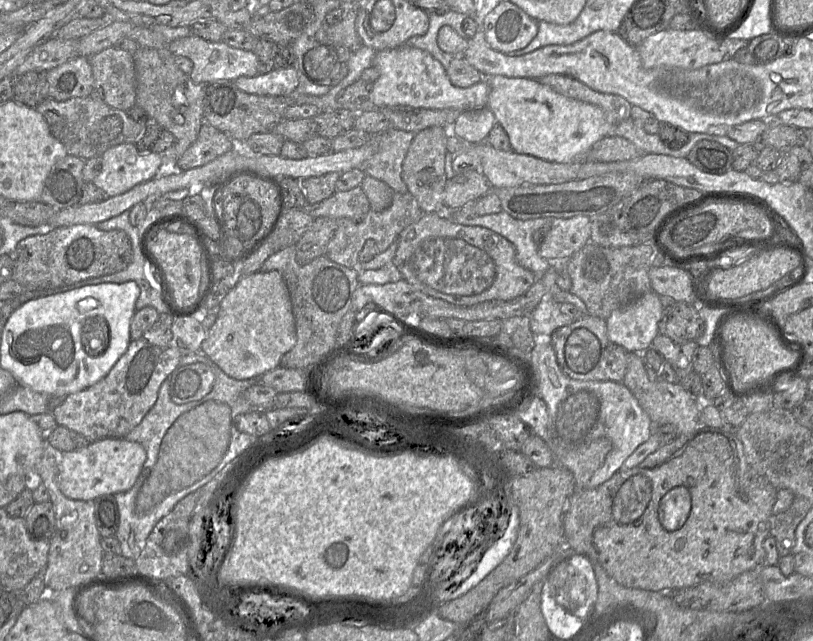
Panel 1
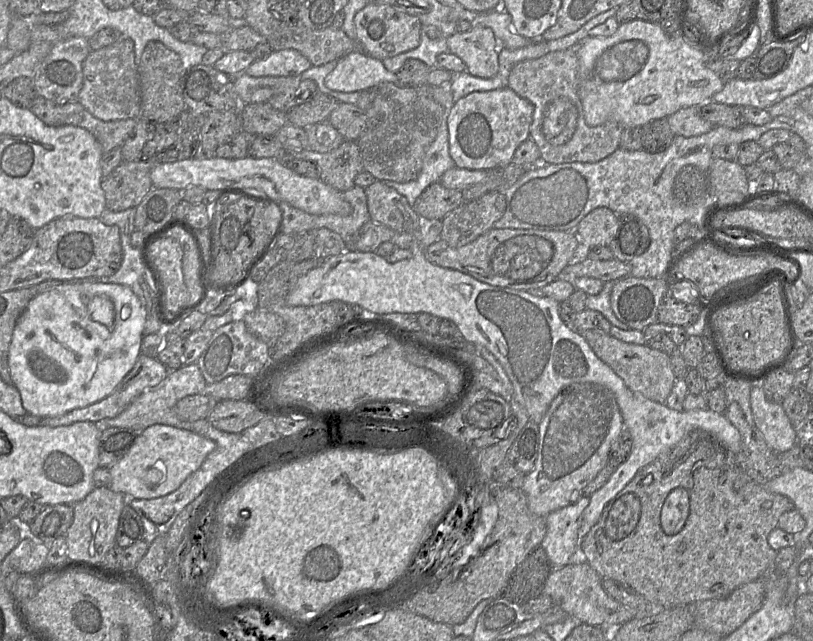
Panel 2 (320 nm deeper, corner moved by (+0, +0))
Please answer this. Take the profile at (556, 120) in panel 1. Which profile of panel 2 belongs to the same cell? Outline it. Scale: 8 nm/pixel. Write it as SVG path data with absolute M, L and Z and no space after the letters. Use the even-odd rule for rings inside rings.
M473 26L468 32L456 32L447 38L448 50L465 64L466 71L479 78L493 78L499 70L498 54L504 49L493 31Z

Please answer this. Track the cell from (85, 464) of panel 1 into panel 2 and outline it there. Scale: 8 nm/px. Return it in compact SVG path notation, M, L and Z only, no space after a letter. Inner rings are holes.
M155 424L138 434L128 452L110 469L110 489L124 494L128 499L153 499L165 496L180 487L196 471L206 457L216 448L216 443L188 430L169 425Z

